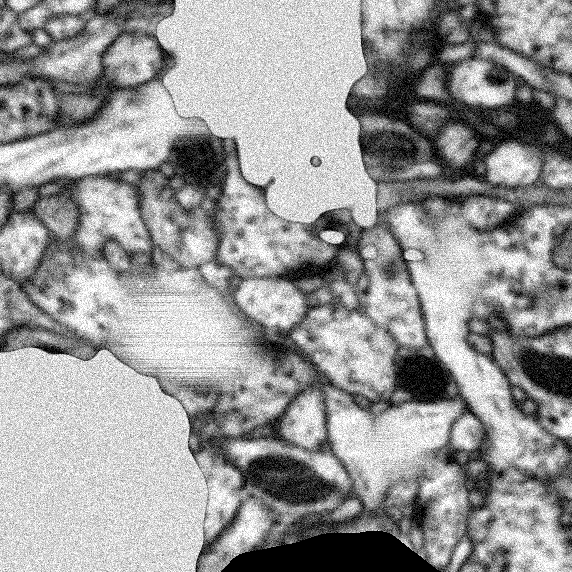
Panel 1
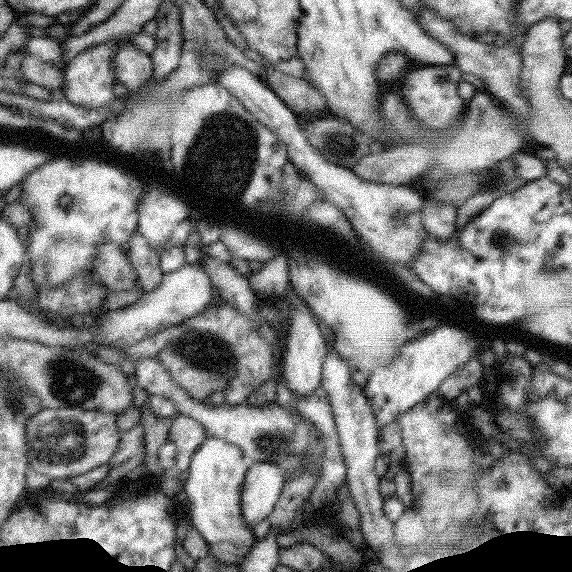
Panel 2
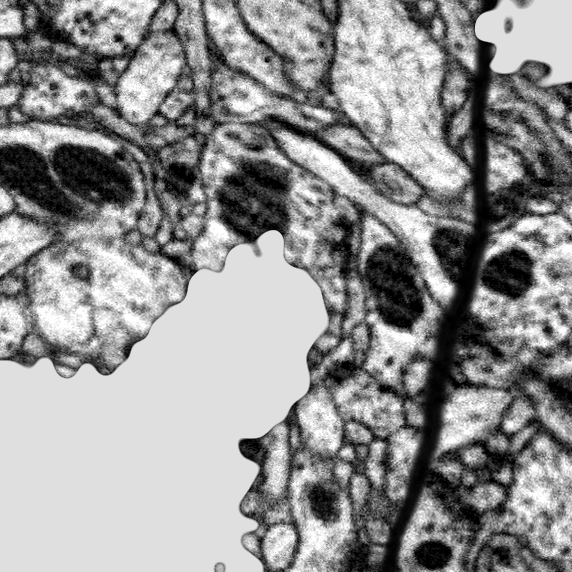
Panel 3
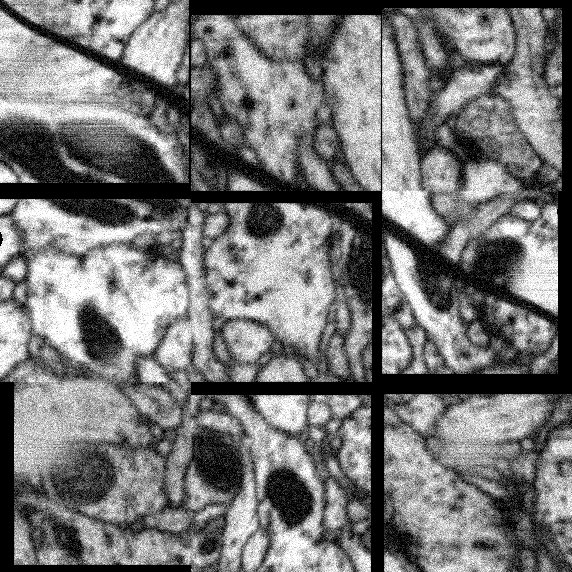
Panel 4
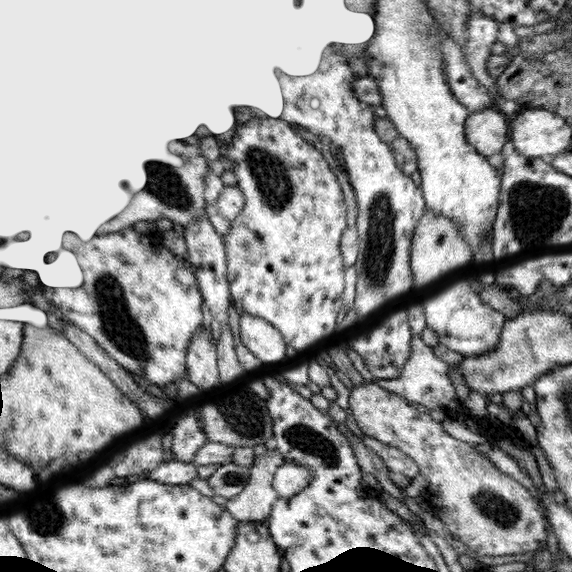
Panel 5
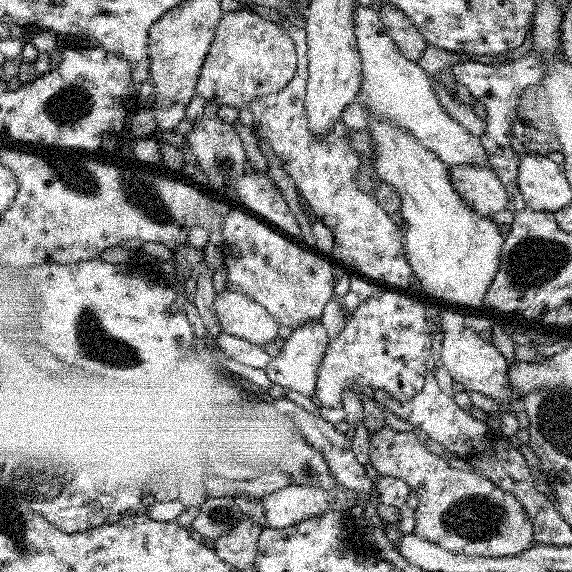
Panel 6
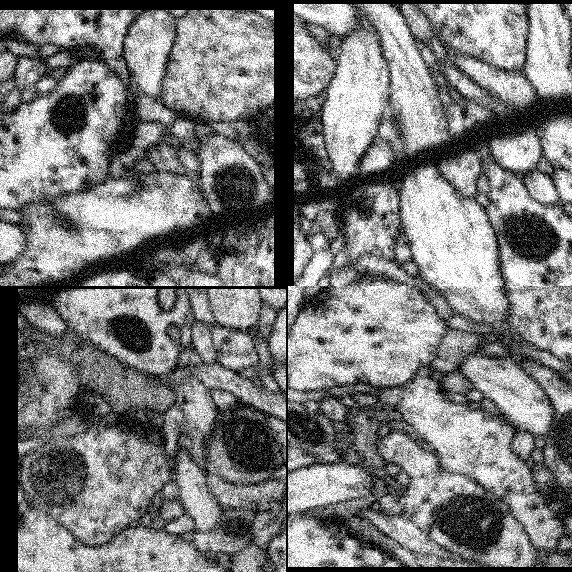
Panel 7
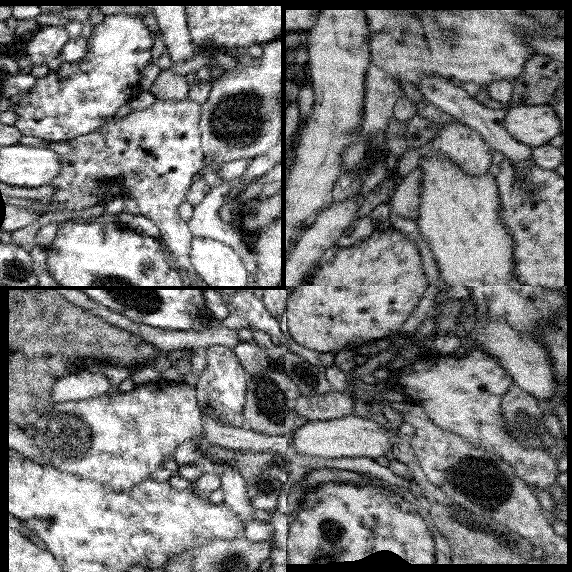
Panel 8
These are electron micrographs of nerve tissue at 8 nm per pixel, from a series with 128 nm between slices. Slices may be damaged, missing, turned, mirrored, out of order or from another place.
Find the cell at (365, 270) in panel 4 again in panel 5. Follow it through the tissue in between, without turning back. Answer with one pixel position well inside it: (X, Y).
(309, 84)

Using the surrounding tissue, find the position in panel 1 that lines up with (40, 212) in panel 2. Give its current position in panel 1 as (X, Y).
(61, 222)

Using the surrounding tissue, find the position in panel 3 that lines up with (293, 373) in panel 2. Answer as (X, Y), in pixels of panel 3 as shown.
(310, 459)

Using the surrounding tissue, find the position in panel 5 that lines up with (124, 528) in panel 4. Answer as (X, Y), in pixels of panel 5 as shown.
(109, 487)

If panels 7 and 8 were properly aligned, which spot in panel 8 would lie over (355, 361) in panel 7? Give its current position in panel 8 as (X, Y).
(352, 320)

